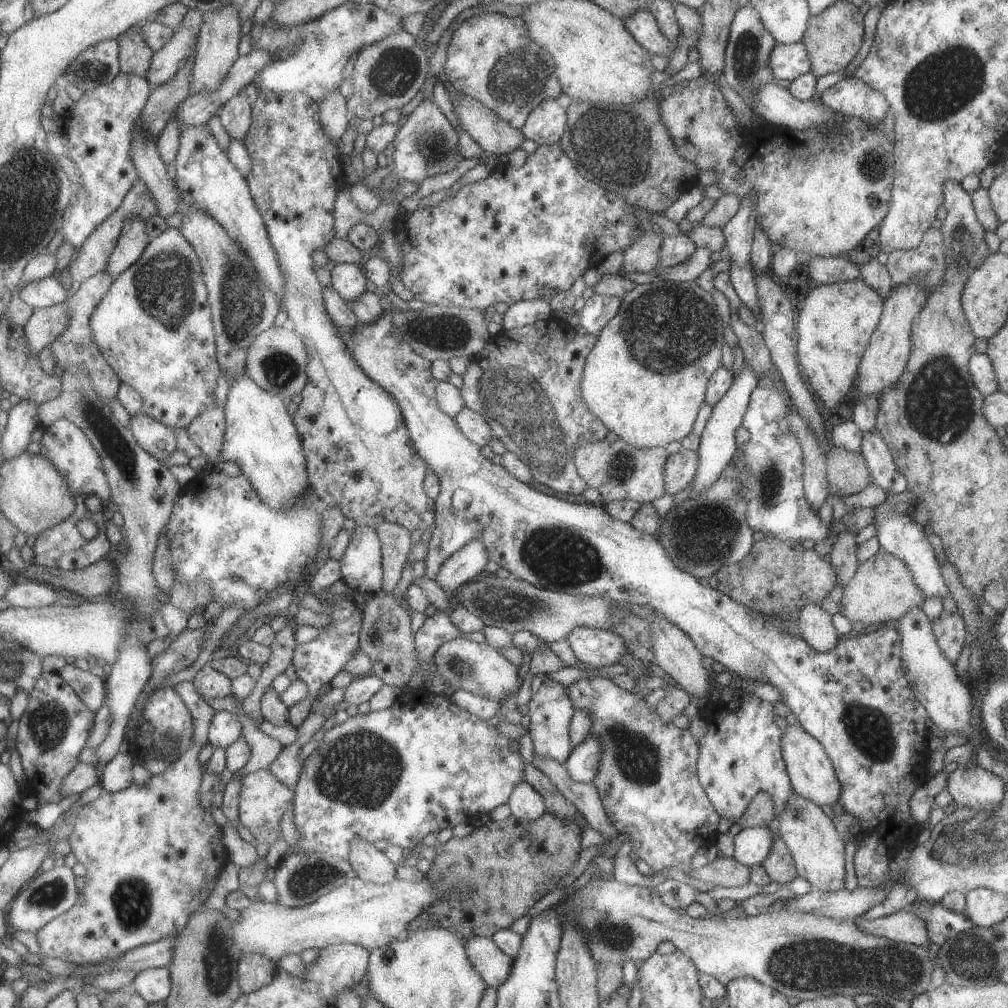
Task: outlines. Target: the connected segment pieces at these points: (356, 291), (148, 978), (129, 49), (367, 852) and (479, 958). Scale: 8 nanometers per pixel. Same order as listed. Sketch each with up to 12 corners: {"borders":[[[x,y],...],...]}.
{"borders":[[[358,264],[333,270],[333,286],[354,304],[368,292],[368,278]],[[170,967],[148,968],[133,985],[151,1004],[173,992]],[[141,26],[120,38],[122,73],[148,78],[156,53]],[[356,836],[350,860],[364,881],[388,885],[398,865],[376,844]],[[493,937],[466,939],[476,968],[492,988],[512,976],[516,959]]]}

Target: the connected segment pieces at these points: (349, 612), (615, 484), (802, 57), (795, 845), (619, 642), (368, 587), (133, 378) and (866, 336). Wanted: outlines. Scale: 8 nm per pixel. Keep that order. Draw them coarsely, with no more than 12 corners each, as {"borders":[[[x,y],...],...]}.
{"borders":[[[350,596],[334,600],[322,636],[296,648],[310,696],[290,708],[299,727],[362,650],[365,614]],[[580,440],[576,468],[601,504],[666,494],[665,446]],[[802,40],[770,52],[768,79],[792,82],[811,70]],[[792,792],[774,821],[797,876],[845,889],[845,843],[831,814]],[[580,626],[568,640],[589,668],[620,663],[624,638]],[[358,526],[341,561],[352,589],[384,591],[376,528]],[[180,229],[115,280],[92,329],[148,416],[189,430],[222,368]],[[864,278],[816,285],[798,363],[828,410],[851,398],[884,298]]]}

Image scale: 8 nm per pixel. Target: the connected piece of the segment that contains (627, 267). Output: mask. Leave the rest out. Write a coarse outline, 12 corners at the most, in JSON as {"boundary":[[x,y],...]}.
{"boundary":[[653,231],[624,252],[621,274],[658,268],[663,238]]}

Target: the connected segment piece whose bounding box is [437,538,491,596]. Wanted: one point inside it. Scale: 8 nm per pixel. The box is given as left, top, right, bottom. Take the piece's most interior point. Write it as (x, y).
(468, 564)

